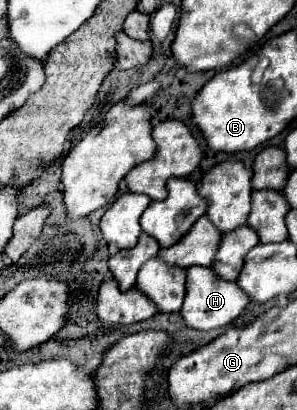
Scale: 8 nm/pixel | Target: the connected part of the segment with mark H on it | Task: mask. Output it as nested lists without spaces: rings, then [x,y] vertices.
[[[193,267],[193,269],[187,269],[185,301],[179,315],[187,327],[197,331],[211,331],[211,329],[229,325],[235,317],[239,317],[239,313],[245,309],[247,303],[249,299],[245,297],[245,293],[241,293],[241,289],[237,289],[237,283],[221,281],[211,271],[211,267]]]

